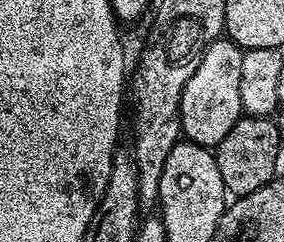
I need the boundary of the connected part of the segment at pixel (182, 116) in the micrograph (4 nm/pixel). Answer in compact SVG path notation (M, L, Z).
M226 37L214 39L205 49L205 57L201 57L201 65L193 72L193 77L185 81L185 89L181 93L181 105L179 106L179 126L181 135L186 142L196 143L202 147L218 148L221 141L237 125L237 121L244 118L245 112L241 105L241 61L243 60L244 48L239 47Z

